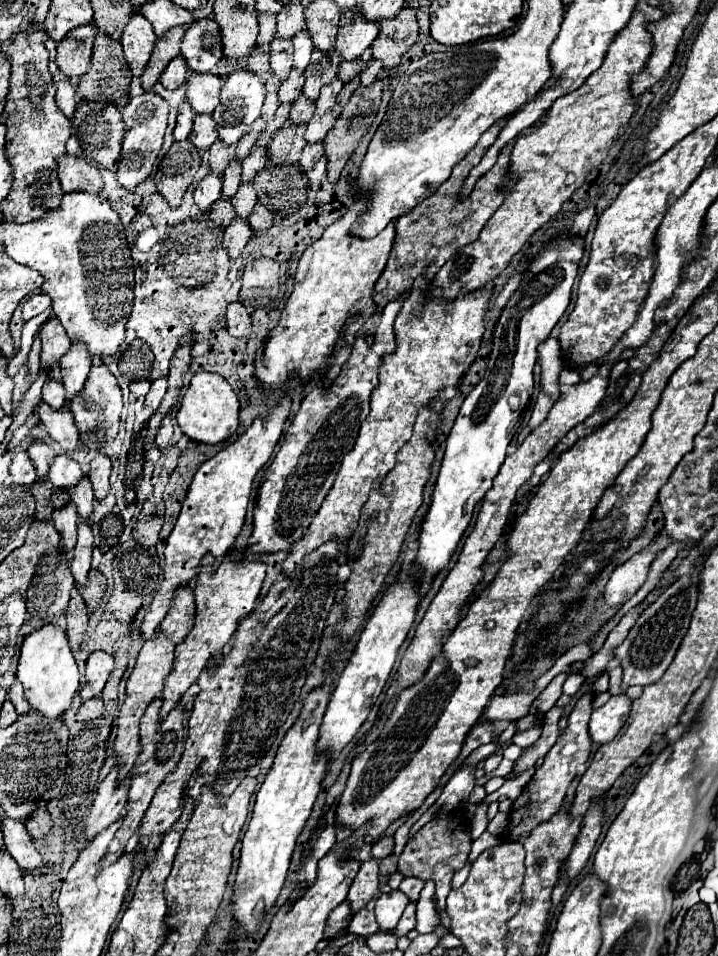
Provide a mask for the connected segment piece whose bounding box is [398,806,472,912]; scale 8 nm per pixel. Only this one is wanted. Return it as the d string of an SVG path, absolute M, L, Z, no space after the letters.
M456 808L444 814L438 814L434 820L426 822L404 846L398 862L398 872L404 877L418 877L421 880L434 880L436 882L436 906L438 912L444 910L446 896L452 890L452 876L458 872L470 854L472 836L470 836L470 818L466 816L464 808Z

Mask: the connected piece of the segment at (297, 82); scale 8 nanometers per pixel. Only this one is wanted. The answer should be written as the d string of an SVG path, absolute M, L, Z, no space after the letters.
M292 68L290 78L286 78L280 86L280 102L294 102L300 96L302 86L304 86L304 74Z

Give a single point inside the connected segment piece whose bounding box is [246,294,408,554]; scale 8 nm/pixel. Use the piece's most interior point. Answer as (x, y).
(324, 430)

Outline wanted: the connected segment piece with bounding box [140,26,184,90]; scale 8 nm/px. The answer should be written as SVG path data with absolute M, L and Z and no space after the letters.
M176 26L176 28L168 30L162 38L158 38L158 42L156 42L156 46L152 50L150 62L146 64L144 74L140 76L144 90L152 88L158 82L164 68L168 66L168 62L180 54L182 38L184 38L184 26Z

